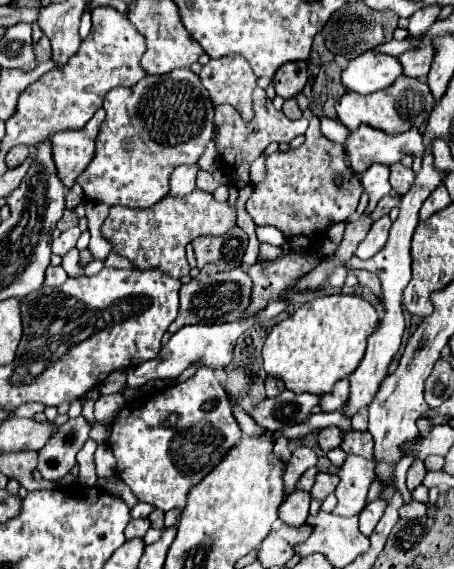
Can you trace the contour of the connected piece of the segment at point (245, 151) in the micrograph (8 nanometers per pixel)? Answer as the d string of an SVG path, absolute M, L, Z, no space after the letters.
M255 88L253 92L253 108L255 108L255 118L251 122L243 122L241 116L227 116L227 104L223 106L217 106L215 108L215 124L217 124L217 152L219 152L219 158L223 162L223 168L227 170L227 174L231 174L233 166L237 166L239 162L253 162L255 158L261 156L261 152L271 144L271 142L290 143L295 136L305 134L307 130L307 118L299 118L298 120L290 120L283 116L283 112L277 112L273 108L273 102L267 100L265 96L265 90L263 88Z

